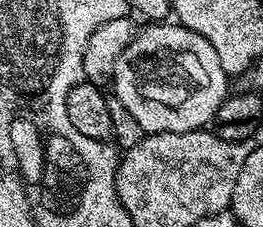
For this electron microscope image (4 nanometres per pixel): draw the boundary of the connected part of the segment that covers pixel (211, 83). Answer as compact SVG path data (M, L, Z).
M149 22L133 35L130 44L119 54L115 62L111 92L127 106L127 110L139 122L142 133L196 132L214 123L214 116L231 92L231 77L219 63L215 46L207 42L195 30L187 30L176 22Z

